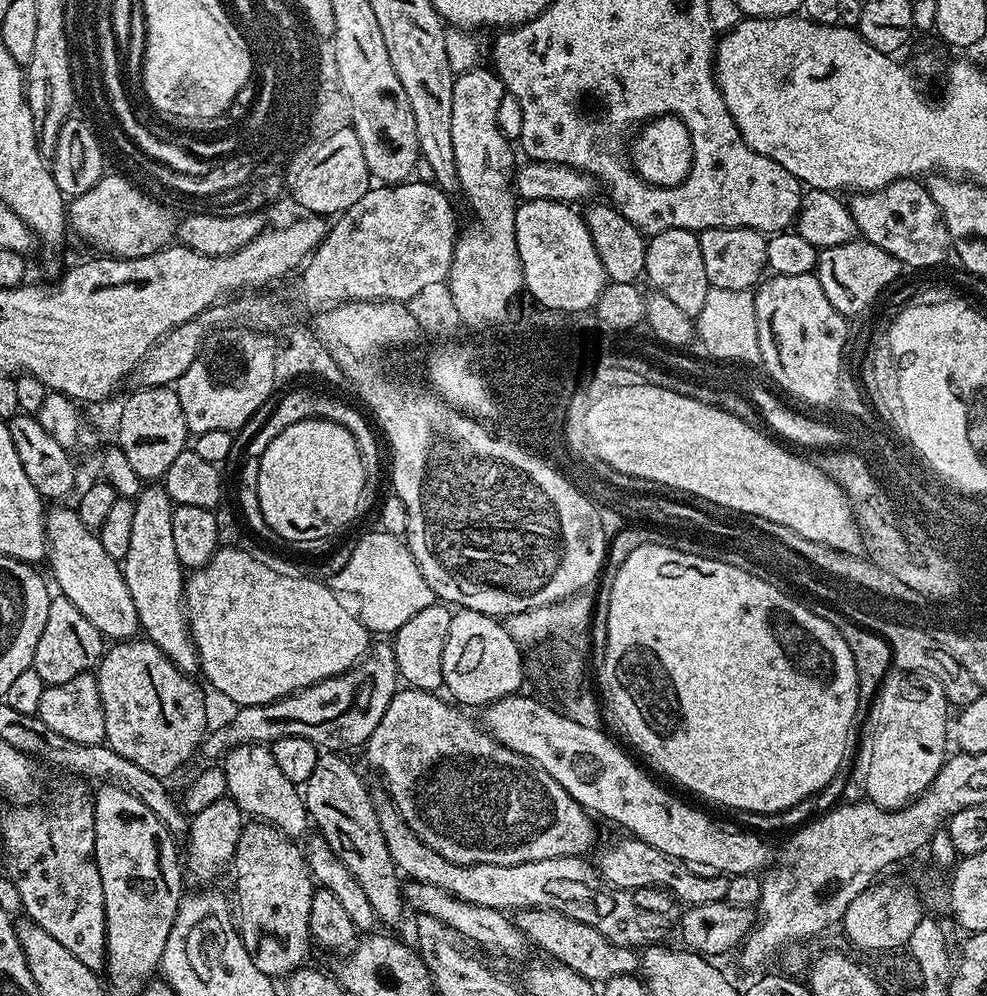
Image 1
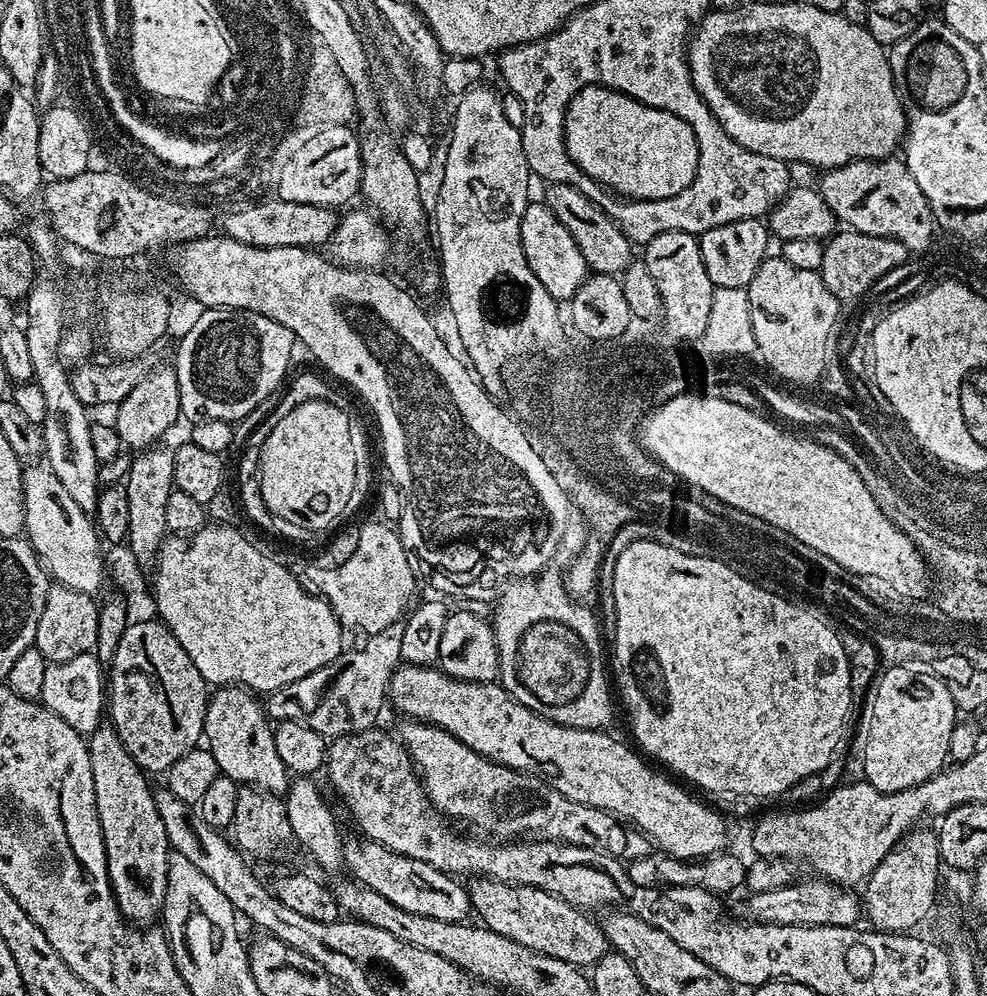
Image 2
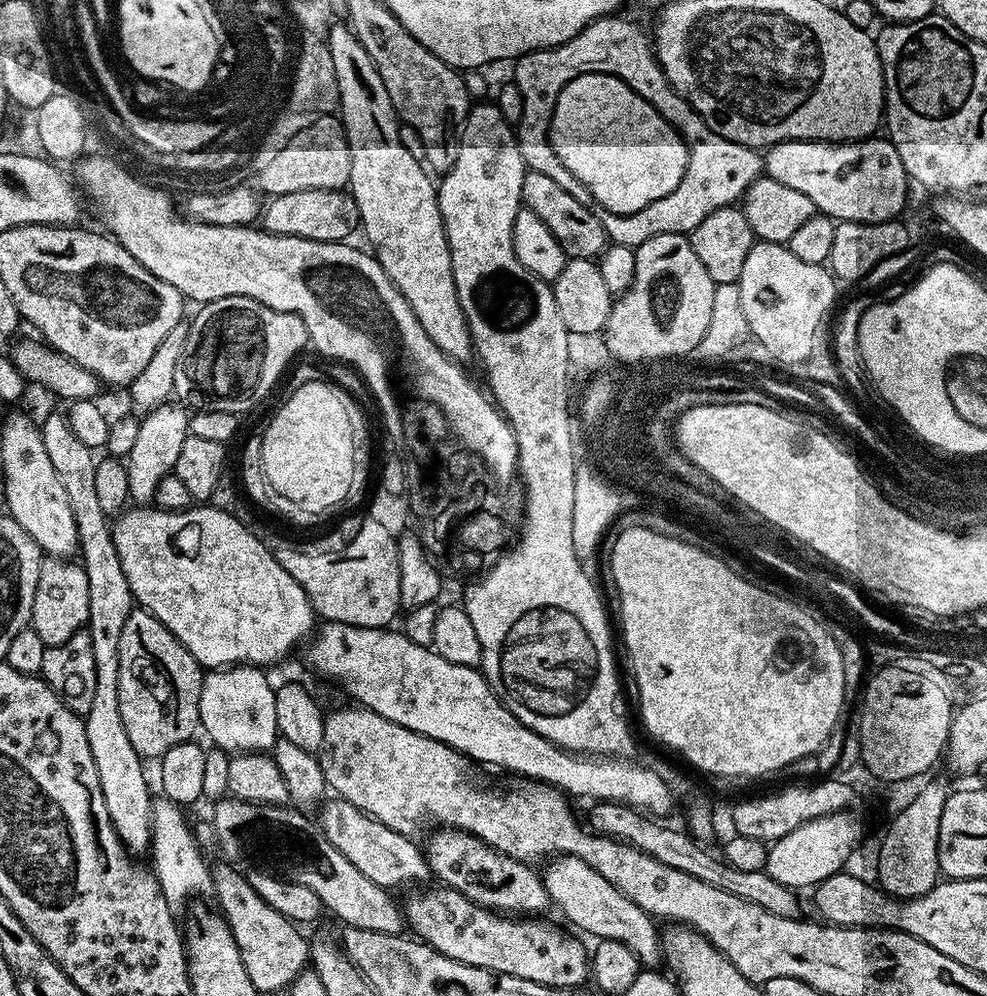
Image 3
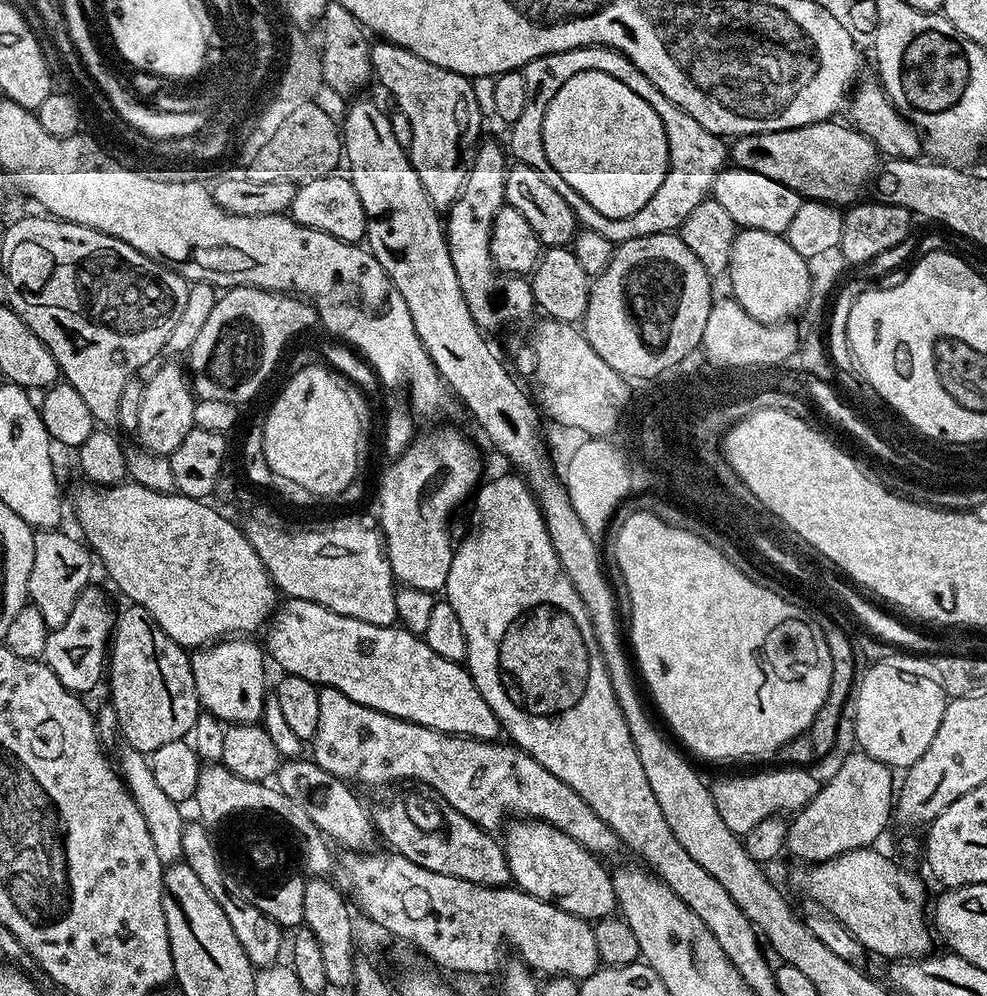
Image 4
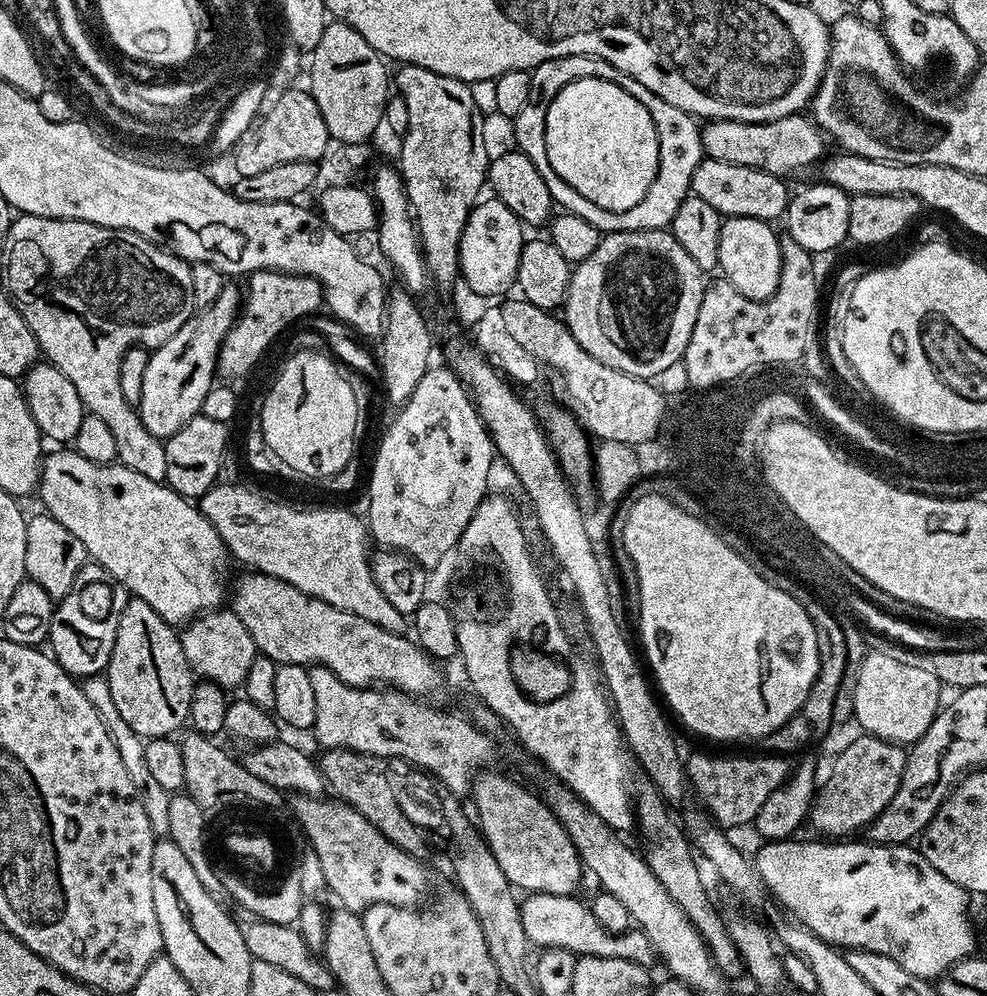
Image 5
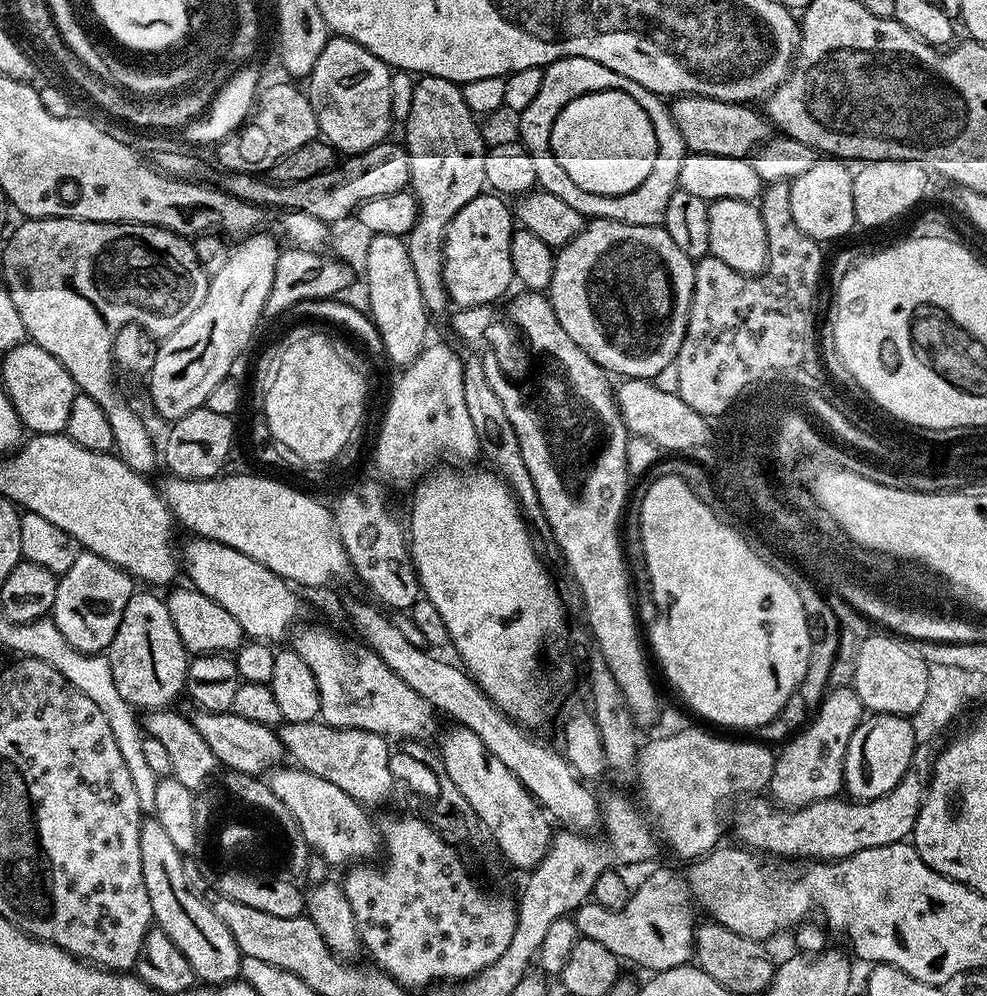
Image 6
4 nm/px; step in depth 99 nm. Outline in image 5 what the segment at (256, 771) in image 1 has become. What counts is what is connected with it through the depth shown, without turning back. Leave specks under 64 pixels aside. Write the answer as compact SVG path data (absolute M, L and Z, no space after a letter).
M213 610L205 612L183 625L179 633L180 645L186 654L186 662L201 681L216 684L223 690L239 689L246 674L258 654L250 630L242 626L236 613L231 610Z

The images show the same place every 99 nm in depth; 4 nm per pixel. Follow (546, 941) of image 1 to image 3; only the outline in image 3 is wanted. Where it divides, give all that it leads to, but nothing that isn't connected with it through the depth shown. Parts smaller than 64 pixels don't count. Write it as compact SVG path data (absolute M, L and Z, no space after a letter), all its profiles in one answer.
M446 826L438 831L429 838L428 848L426 844L426 859L429 873L435 879L437 876L443 887L454 889L489 912L511 914L516 918L532 918L550 908L541 873L535 872L531 863L495 852L489 844L460 828Z

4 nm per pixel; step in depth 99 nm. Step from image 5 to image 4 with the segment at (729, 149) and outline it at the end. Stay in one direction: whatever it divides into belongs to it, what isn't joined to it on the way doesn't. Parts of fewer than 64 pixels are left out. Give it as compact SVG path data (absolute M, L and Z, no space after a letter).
M835 119L820 120L817 124L807 124L801 128L790 130L774 130L762 134L738 136L731 141L731 163L737 168L754 170L754 174L762 174L766 178L774 178L774 182L782 182L782 186L790 186L804 200L820 200L824 204L851 206L861 199L864 187L873 183L878 172L878 153L876 148L857 128L847 123L836 124Z

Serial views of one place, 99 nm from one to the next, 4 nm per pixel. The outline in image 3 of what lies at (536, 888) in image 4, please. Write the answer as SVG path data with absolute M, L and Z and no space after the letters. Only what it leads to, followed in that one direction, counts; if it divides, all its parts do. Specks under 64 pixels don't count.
M558 856L549 864L552 865L546 870L543 869L542 872L546 894L554 908L557 908L574 927L589 932L592 938L596 940L613 940L630 946L630 950L634 950L634 954L640 959L641 965L656 966L658 965L656 963L661 963L662 936L659 931L656 933L655 924L657 923L653 920L653 917L642 911L625 892L620 888L615 888L606 878L602 878L602 874L598 874L598 870L586 866L586 862L582 862L581 859L573 856Z

